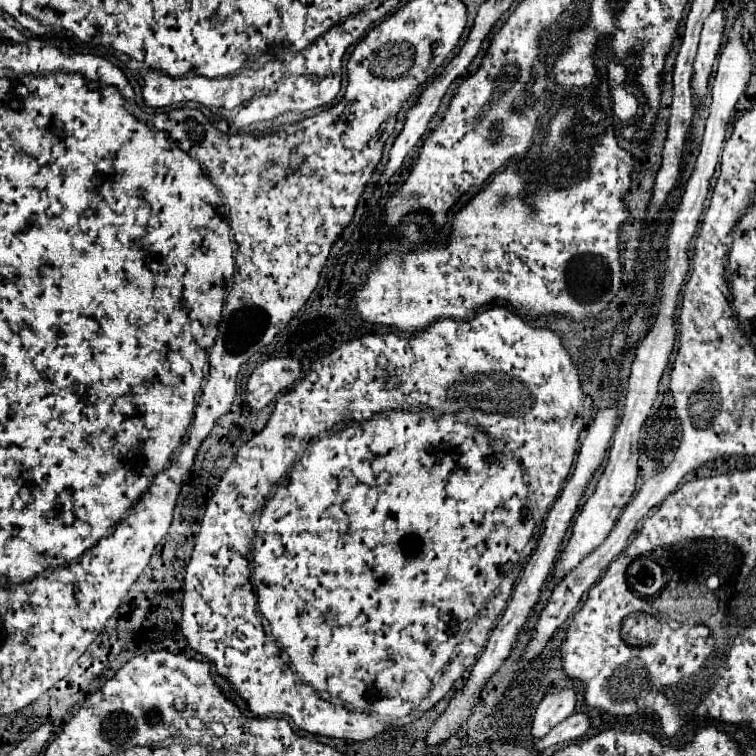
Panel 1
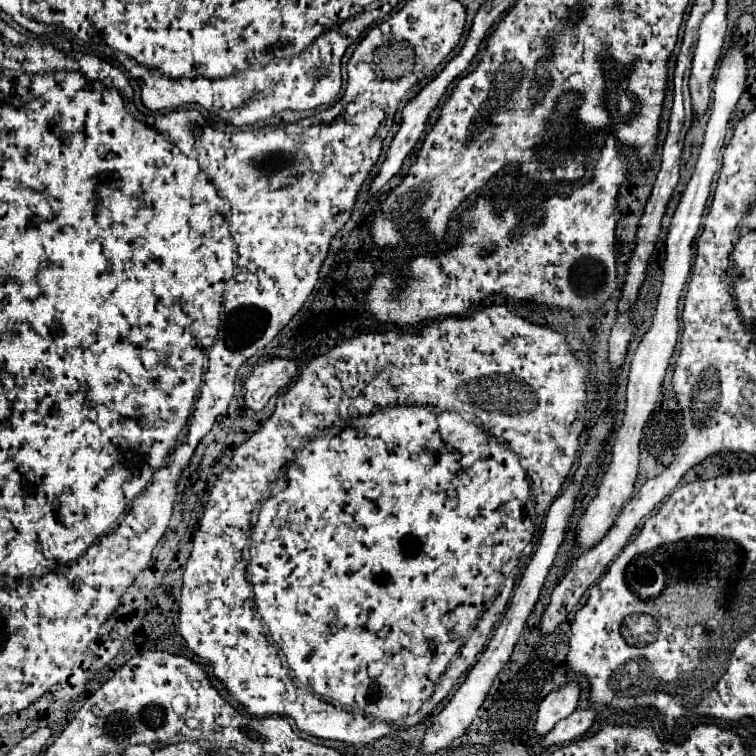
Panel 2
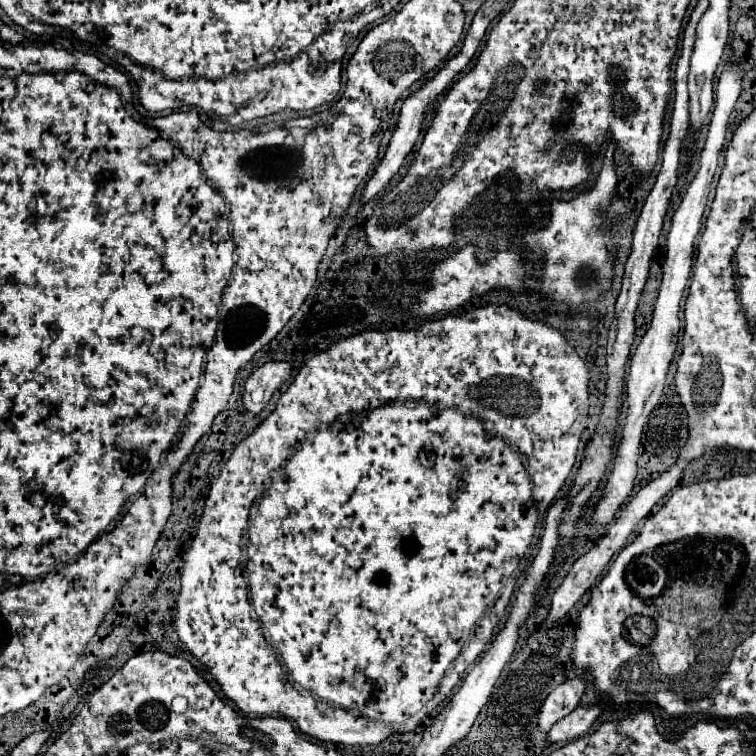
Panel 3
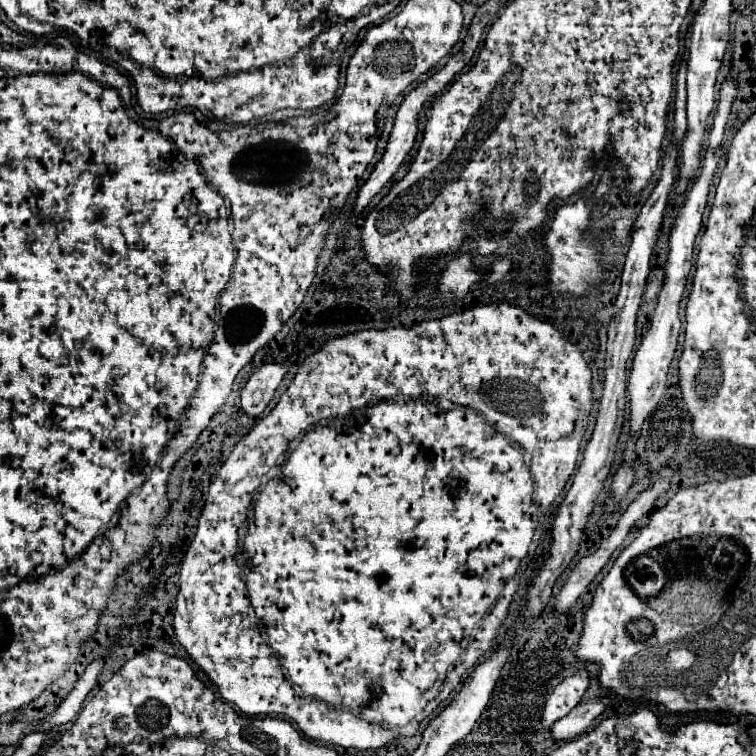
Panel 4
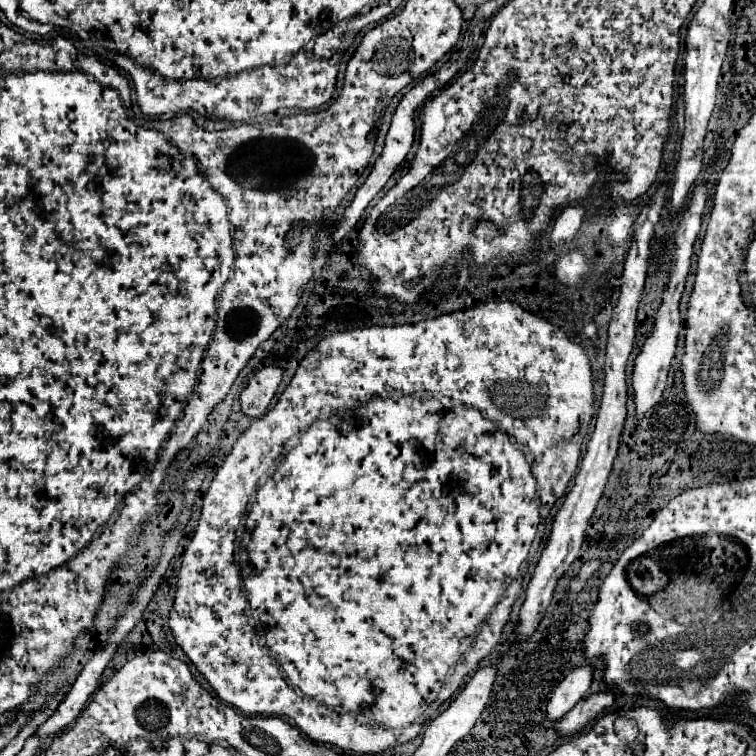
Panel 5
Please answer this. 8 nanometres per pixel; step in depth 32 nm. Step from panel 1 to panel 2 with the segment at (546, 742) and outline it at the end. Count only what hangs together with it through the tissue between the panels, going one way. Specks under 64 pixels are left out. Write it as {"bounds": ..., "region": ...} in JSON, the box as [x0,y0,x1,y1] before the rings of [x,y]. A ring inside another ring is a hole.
{"bounds":[542,708,596,746],"region":[[[578,708],[574,710],[568,718],[560,720],[544,738],[542,738],[542,746],[552,746],[552,744],[558,744],[558,742],[572,742],[572,740],[578,740],[582,738],[588,728],[592,726],[596,718],[596,712],[592,708]]]}

